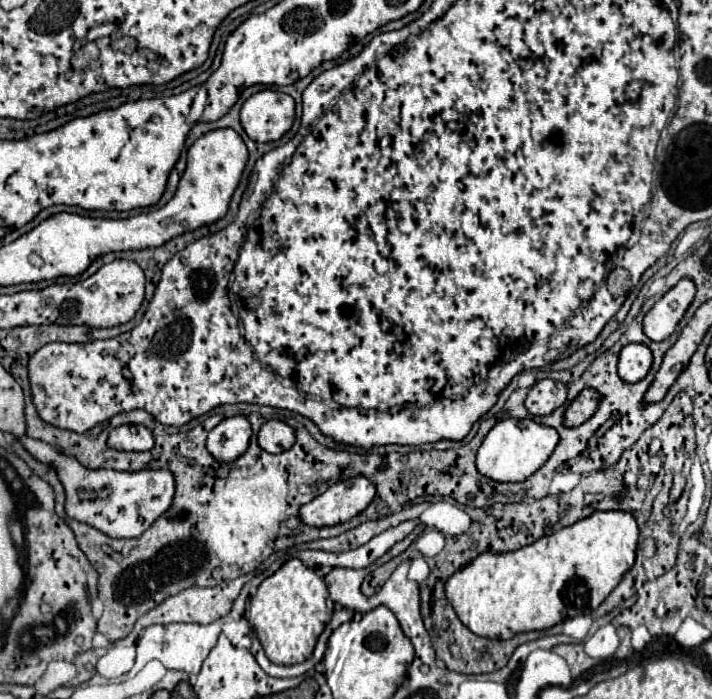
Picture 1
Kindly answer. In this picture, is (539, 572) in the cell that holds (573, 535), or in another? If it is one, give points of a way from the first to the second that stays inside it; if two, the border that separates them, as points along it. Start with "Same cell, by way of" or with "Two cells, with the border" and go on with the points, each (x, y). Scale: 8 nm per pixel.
Same cell, by way of (558, 550)

